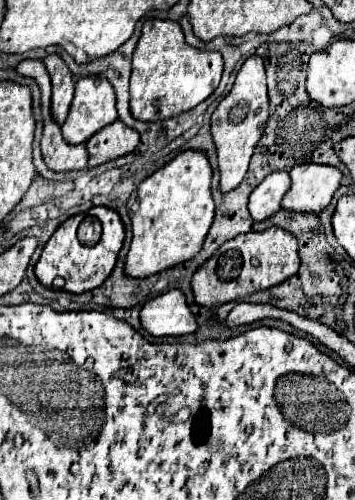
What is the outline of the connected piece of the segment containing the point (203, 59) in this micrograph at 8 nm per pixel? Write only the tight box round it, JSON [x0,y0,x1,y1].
[131,19,223,121]

